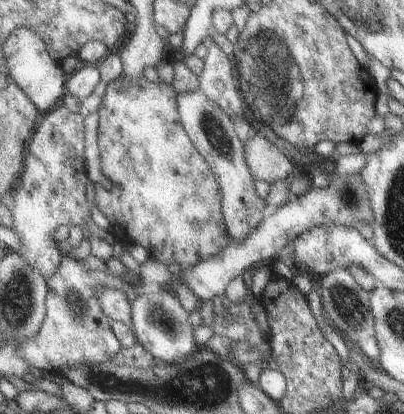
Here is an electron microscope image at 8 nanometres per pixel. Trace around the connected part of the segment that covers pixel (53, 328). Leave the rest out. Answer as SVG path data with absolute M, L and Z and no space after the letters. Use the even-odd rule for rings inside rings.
M70 255L62 256L57 271L48 277L47 312L39 332L18 345L19 354L30 366L60 374L65 368L79 364L99 364L110 360L121 348L97 302L95 290L99 288L127 291L127 284L122 276L112 276L107 270L89 270Z

